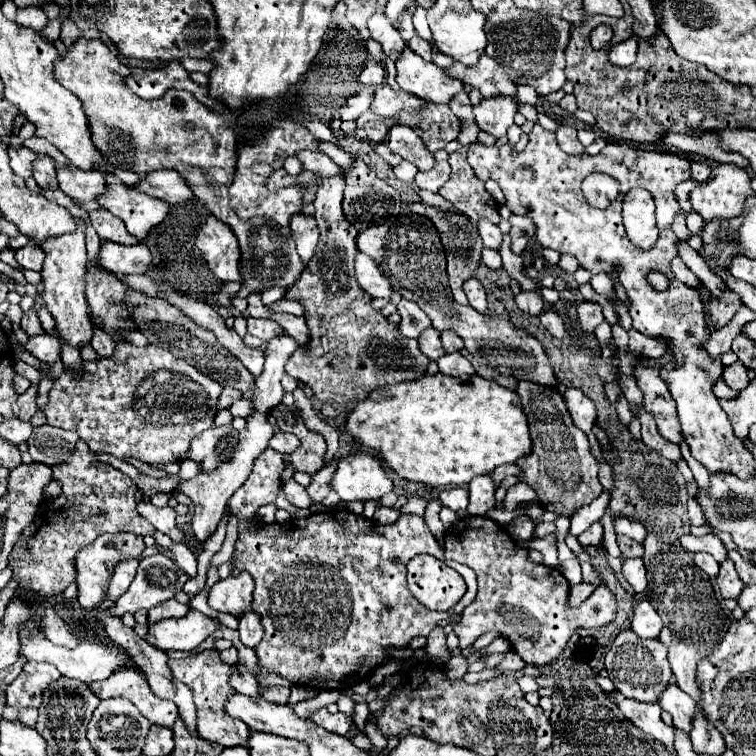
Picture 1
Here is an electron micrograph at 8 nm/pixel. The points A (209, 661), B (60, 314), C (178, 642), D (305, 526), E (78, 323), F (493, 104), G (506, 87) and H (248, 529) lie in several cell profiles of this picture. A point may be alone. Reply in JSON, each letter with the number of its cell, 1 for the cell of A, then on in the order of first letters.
{"A":1,"B":2,"C":3,"D":4,"E":2,"F":5,"G":6,"H":4}

